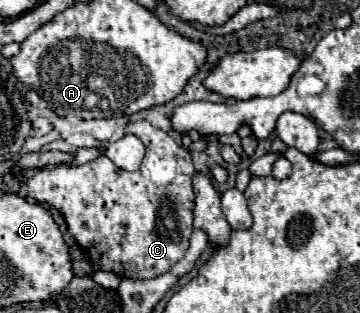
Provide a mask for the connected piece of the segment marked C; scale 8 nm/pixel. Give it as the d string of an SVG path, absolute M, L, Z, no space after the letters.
M146 120L128 122L124 126L124 134L134 134L146 144L146 160L136 172L122 172L106 155L98 157L84 166L46 166L36 178L30 178L28 196L40 204L50 204L60 210L68 224L68 232L78 242L78 246L88 254L92 270L114 272L120 278L132 280L150 280L166 274L176 262L180 262L188 250L190 234L192 234L192 174L196 172L192 166L192 158L188 150L184 150L176 140Z

